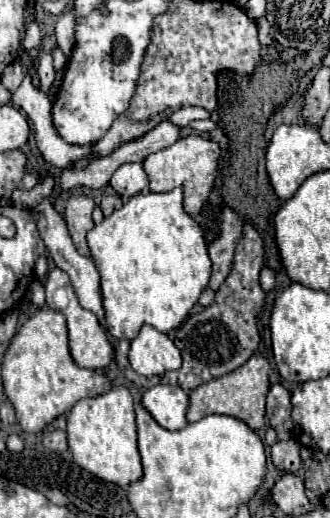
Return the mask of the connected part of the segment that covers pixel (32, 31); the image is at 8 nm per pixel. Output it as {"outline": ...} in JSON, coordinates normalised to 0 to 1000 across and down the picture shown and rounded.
{"outline":[[[94,44],[94,48],[82,52],[76,75],[70,75],[70,91],[76,91],[76,95],[106,95],[118,83],[124,83],[124,56],[118,56],[112,44]]]}

